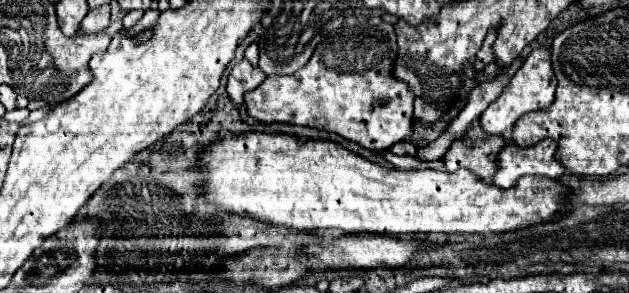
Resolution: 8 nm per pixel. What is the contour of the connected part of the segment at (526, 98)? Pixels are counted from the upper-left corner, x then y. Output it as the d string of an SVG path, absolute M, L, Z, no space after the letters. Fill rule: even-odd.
M537 48L533 50L523 66L513 74L509 84L503 88L501 96L487 106L487 110L481 114L481 128L489 134L503 134L509 136L513 124L517 118L521 118L527 112L535 112L541 108L541 102L545 102L545 108L553 102L555 98L555 88L557 88L557 78L551 68L551 52L547 48Z

